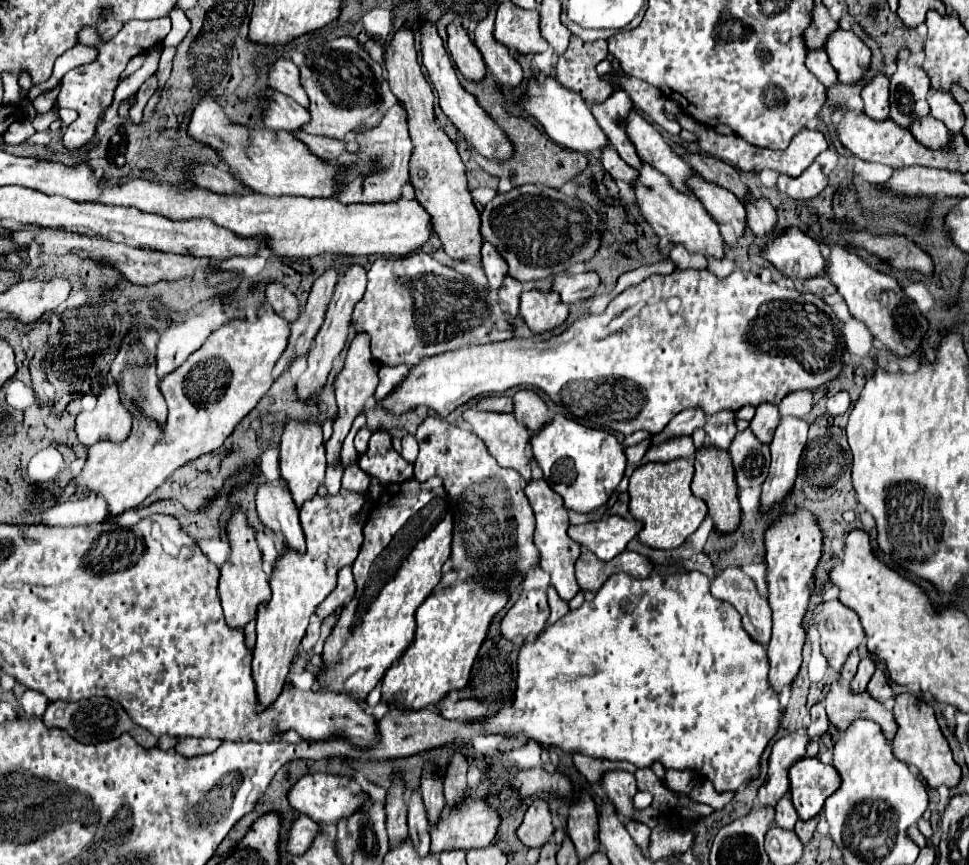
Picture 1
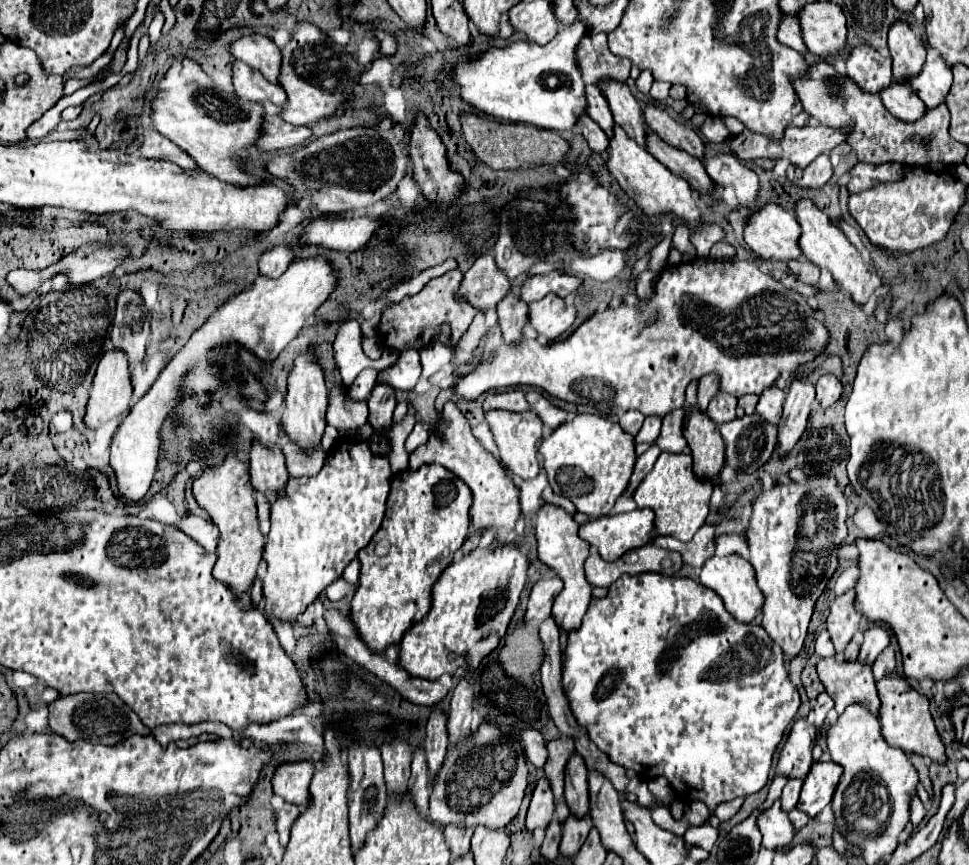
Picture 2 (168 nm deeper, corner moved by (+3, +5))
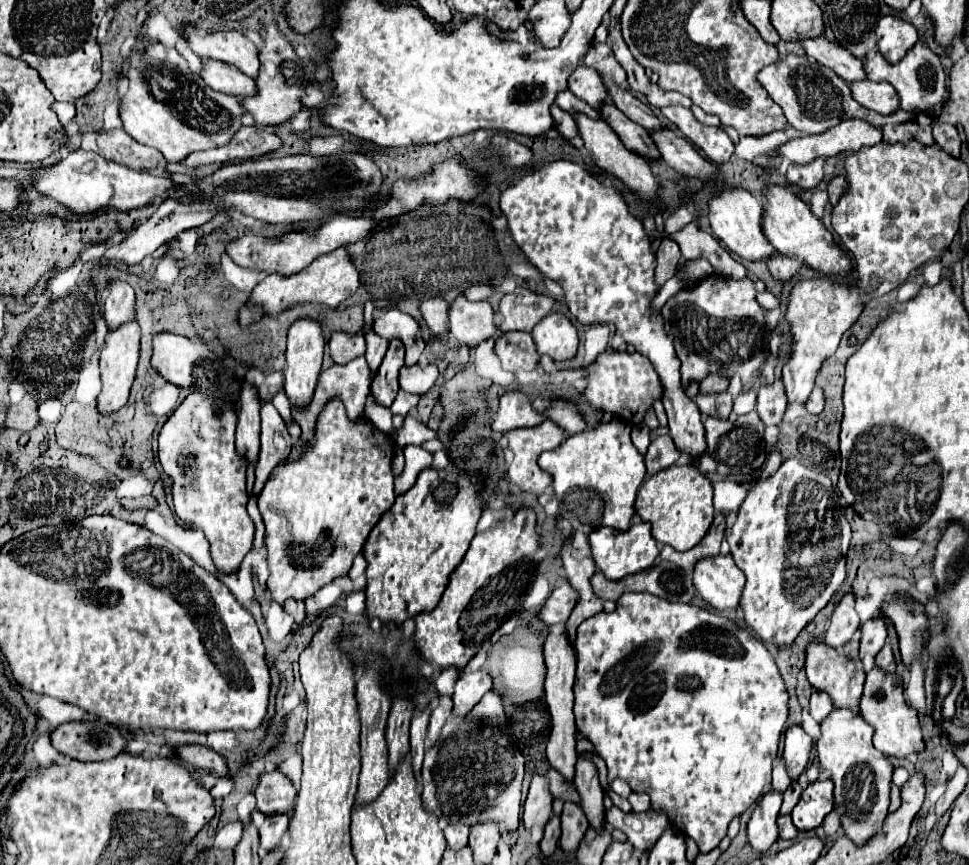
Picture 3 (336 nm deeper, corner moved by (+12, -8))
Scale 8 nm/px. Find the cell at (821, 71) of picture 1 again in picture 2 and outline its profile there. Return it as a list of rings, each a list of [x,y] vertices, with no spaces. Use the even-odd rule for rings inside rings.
[[[782,13],[780,25],[778,25],[778,41],[792,47],[792,49],[796,49],[798,53],[806,51],[806,45],[804,45],[802,37],[800,37],[800,25],[798,25],[796,17]]]

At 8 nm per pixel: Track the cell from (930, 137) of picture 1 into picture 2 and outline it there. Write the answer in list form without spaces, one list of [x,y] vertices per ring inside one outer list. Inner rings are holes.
[[[892,81],[880,91],[880,99],[884,107],[902,121],[916,121],[926,111],[926,105],[922,105],[920,97],[904,81]]]

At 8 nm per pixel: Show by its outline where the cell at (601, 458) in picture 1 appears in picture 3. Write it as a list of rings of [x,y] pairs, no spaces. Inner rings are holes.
[[[615,416],[607,424],[569,436],[561,446],[539,456],[541,470],[553,478],[551,486],[559,500],[559,512],[575,530],[589,534],[603,526],[613,530],[629,528],[629,520],[635,514],[635,494],[645,478],[643,456],[633,446],[629,432],[631,426]]]

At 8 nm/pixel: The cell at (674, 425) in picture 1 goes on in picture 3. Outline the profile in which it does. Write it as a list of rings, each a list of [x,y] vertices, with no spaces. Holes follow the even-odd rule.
[[[711,374],[711,376],[707,376],[707,378],[699,384],[699,392],[703,392],[703,394],[721,394],[721,392],[727,390],[727,386],[729,386],[729,380]]]

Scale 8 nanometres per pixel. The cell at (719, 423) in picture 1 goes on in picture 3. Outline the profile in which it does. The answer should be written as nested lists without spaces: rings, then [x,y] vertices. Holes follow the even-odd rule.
[[[723,392],[723,394],[699,394],[695,398],[695,404],[699,406],[701,414],[705,416],[711,416],[711,418],[721,418],[721,420],[727,420],[727,416],[731,414],[731,406],[733,406],[733,398],[731,394]]]

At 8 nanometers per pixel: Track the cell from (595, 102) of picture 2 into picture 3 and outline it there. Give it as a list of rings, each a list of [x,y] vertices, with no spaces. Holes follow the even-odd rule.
[[[569,90],[557,94],[555,104],[557,104],[561,110],[565,110],[565,112],[569,112],[569,114],[573,114],[573,116],[577,116],[577,114],[589,114],[589,118],[601,118],[601,116],[597,116],[597,112],[595,112],[587,102],[579,100],[579,98],[573,96]]]

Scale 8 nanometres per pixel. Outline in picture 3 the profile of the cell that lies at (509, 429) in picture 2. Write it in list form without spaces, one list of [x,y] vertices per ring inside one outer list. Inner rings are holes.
[[[545,420],[545,422],[541,422],[541,426],[535,426],[535,428],[511,430],[505,434],[505,438],[509,442],[507,448],[513,452],[513,462],[507,468],[507,478],[509,478],[511,486],[517,486],[521,492],[529,492],[529,494],[539,496],[551,484],[551,476],[537,466],[537,458],[541,452],[557,448],[567,438],[567,434],[561,432],[559,426],[555,426],[551,420]]]

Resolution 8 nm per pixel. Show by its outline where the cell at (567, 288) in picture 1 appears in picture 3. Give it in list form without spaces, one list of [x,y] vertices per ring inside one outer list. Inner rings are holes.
[[[519,288],[517,292],[505,294],[499,304],[499,312],[503,316],[499,330],[501,332],[509,332],[509,330],[531,332],[533,326],[551,312],[553,304],[555,300],[551,296],[531,292],[527,288]]]

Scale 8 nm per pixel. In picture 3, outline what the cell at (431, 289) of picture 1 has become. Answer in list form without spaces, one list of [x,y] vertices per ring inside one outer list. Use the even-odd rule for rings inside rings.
[[[429,298],[419,304],[419,312],[423,316],[423,322],[427,330],[431,330],[435,336],[449,334],[449,304],[443,298]]]

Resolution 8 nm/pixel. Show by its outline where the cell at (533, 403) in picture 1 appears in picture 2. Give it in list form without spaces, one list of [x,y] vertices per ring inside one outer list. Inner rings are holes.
[[[530,391],[530,393],[526,393],[526,399],[528,399],[528,403],[532,405],[532,409],[542,417],[544,425],[556,429],[556,427],[560,427],[562,423],[568,421],[568,413],[566,413],[564,409],[552,405],[542,393]]]

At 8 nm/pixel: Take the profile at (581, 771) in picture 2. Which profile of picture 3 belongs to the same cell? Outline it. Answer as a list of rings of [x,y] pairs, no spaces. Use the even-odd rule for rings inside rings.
[[[567,630],[563,634],[551,634],[545,638],[543,644],[545,664],[547,664],[547,680],[545,680],[545,700],[551,712],[551,734],[547,742],[547,760],[549,766],[555,768],[565,780],[575,778],[575,764],[577,764],[577,750],[575,750],[575,716],[573,716],[573,682],[575,682],[575,648],[567,636]]]

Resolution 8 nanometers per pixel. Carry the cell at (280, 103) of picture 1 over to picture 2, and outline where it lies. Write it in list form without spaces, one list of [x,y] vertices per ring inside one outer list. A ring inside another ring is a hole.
[[[238,59],[232,61],[232,85],[236,89],[236,95],[246,101],[260,103],[268,99],[276,107],[282,107],[286,103],[286,93],[280,85],[270,83],[258,69],[252,69]]]

